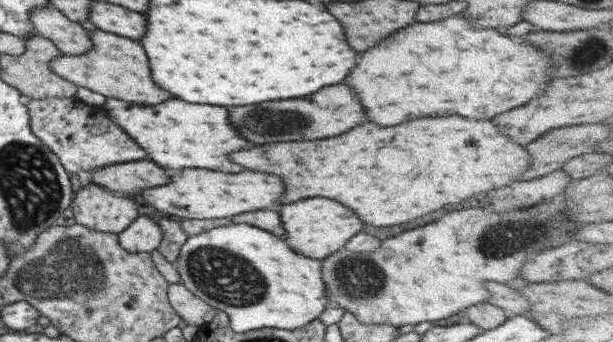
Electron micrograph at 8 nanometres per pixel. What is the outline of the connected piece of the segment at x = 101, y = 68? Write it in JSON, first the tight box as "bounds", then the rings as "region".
{"bounds":[49,29,169,105],"region":[[[101,29],[89,31],[87,38],[93,44],[91,49],[79,55],[57,55],[49,60],[49,70],[75,87],[87,88],[105,98],[142,105],[154,105],[169,98],[167,92],[161,92],[151,82],[147,70],[149,64],[145,64],[145,54],[141,52],[138,41],[103,32]]]}

